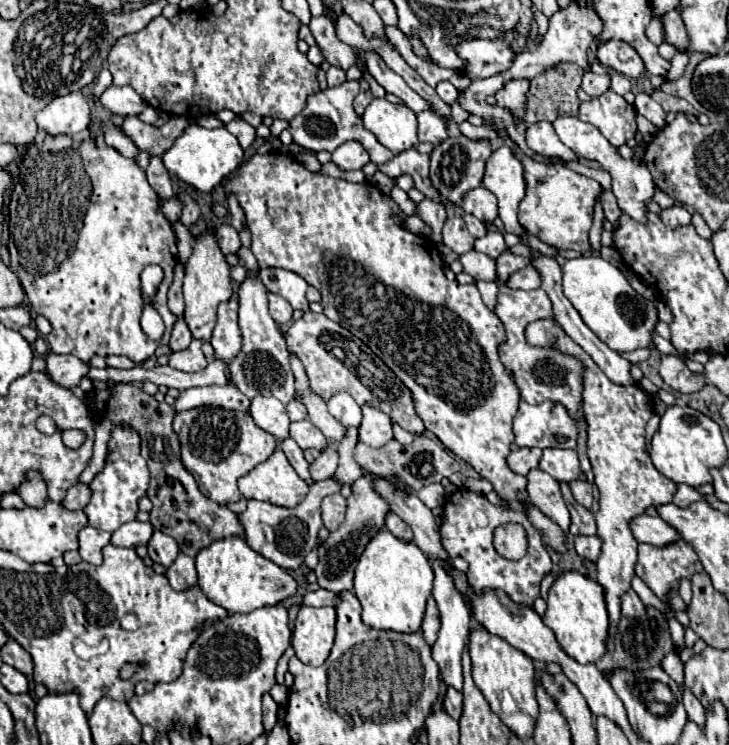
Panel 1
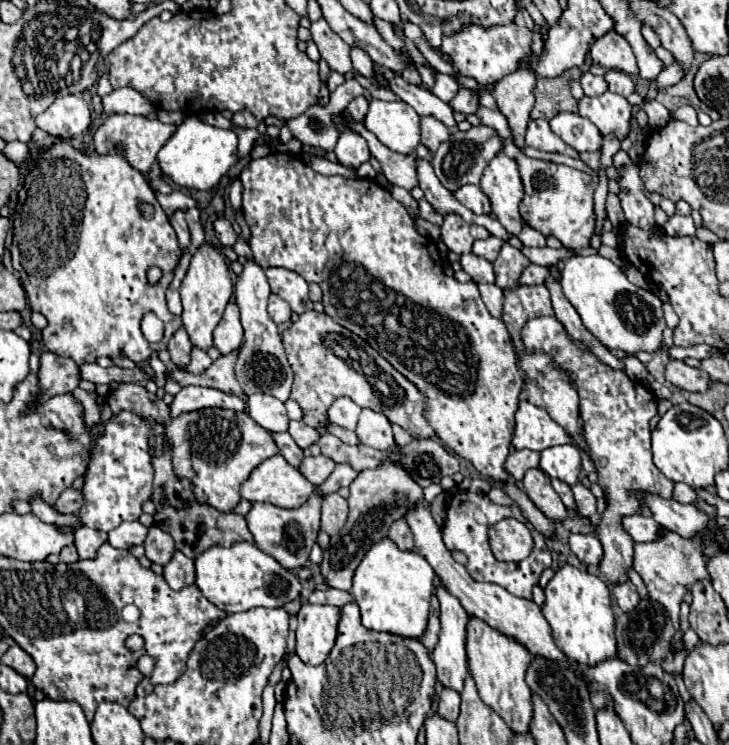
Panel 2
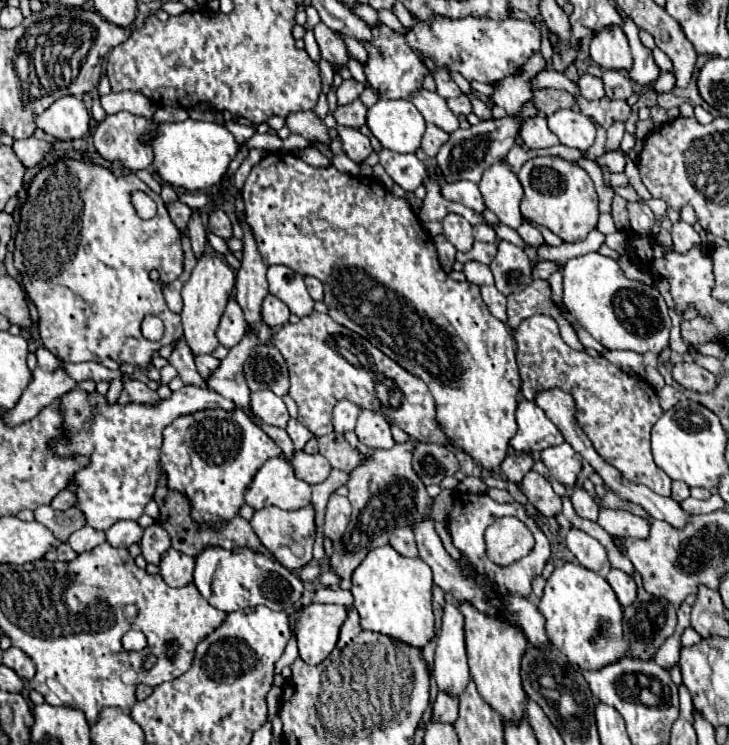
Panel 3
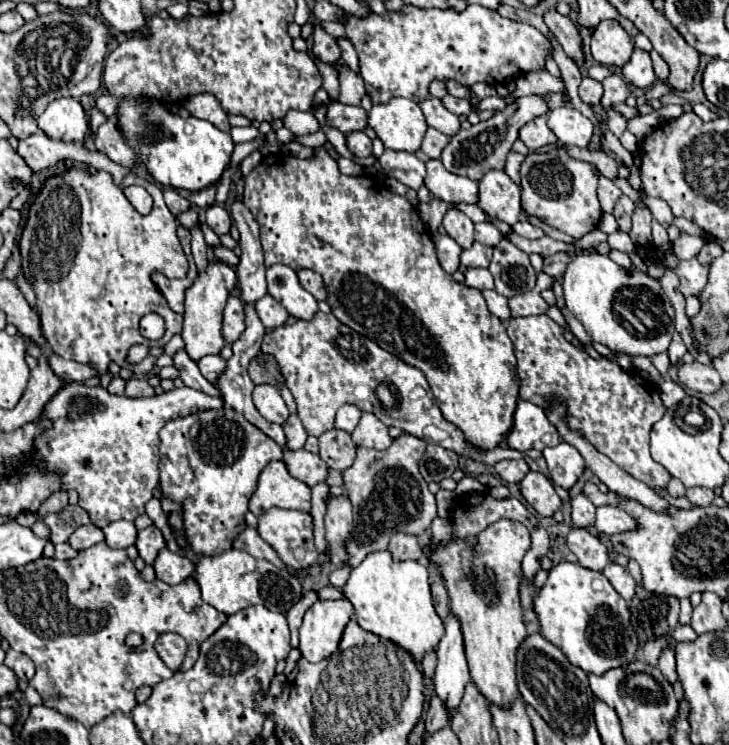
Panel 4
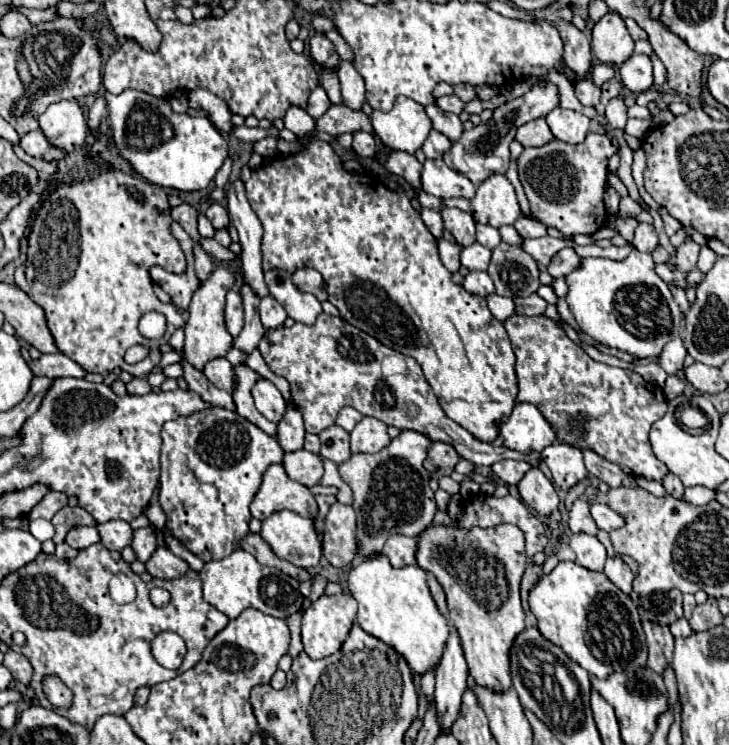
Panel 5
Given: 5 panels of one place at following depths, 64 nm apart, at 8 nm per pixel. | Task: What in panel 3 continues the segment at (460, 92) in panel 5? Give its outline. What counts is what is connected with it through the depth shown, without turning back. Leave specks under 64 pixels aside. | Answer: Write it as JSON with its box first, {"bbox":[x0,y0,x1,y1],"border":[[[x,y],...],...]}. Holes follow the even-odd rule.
{"bbox":[426,60,462,98],"border":[[[426,60],[426,66],[430,68],[434,80],[436,80],[436,90],[442,98],[452,98],[452,96],[460,96],[462,90],[456,86],[456,82],[450,78],[448,72],[442,72],[438,68],[434,68],[434,62],[432,60]]]}

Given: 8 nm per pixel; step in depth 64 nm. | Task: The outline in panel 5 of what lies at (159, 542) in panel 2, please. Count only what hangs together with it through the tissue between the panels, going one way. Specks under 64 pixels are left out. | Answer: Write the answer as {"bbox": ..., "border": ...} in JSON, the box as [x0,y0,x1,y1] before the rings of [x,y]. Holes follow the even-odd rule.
{"bbox":[130,528,158,562],"border":[[[138,528],[138,530],[134,530],[130,548],[134,550],[138,560],[146,562],[150,558],[150,554],[156,550],[156,546],[158,546],[158,542],[156,542],[156,534],[154,534],[152,528]]]}

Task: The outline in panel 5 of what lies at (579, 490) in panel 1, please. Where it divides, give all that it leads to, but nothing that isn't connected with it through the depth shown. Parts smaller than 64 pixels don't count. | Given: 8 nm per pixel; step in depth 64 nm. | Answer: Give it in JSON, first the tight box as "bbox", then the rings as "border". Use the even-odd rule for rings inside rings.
{"bbox":[568,498,598,534],"border":[[[578,498],[570,510],[570,520],[568,520],[568,526],[570,526],[570,534],[576,534],[576,532],[586,532],[586,534],[596,534],[598,528],[596,528],[596,522],[592,520],[590,516],[590,504],[584,500],[584,498]]]}

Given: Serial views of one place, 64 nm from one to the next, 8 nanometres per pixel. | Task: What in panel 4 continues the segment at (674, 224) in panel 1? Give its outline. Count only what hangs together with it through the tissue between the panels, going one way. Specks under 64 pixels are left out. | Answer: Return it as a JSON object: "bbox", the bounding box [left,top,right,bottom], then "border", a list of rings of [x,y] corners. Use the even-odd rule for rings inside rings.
{"bbox":[672,234,704,260],"border":[[[682,234],[676,242],[672,242],[672,248],[674,248],[674,252],[680,260],[690,260],[690,258],[698,256],[702,246],[704,246],[702,238],[694,238],[694,236],[688,236],[688,234]]]}

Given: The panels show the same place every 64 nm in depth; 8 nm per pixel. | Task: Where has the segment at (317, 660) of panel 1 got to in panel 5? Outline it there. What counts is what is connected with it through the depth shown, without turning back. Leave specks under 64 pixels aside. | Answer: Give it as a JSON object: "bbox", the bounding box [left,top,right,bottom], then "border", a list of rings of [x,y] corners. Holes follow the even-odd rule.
{"bbox":[302,592,358,660],"border":[[[346,592],[340,596],[320,596],[316,602],[312,602],[302,616],[304,652],[316,660],[338,652],[356,620],[356,610],[358,610],[356,600],[352,598],[352,594],[346,594]]]}

